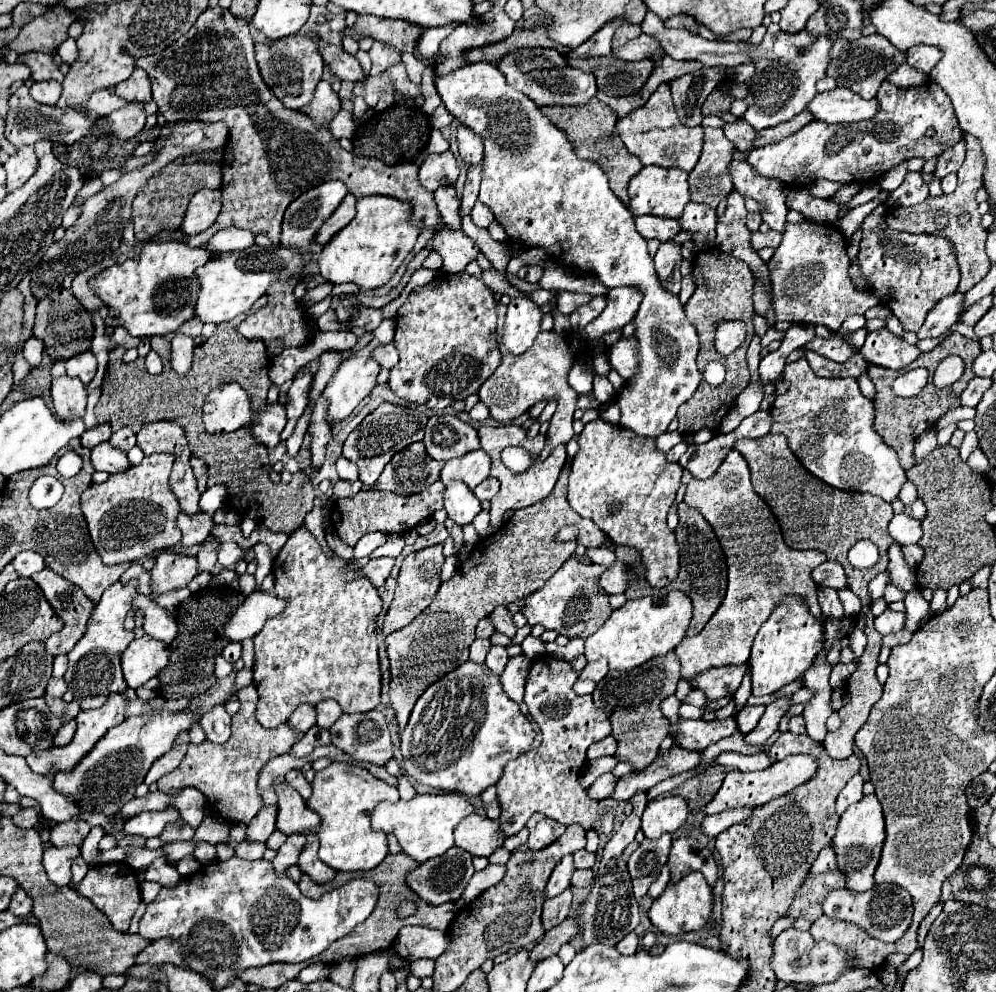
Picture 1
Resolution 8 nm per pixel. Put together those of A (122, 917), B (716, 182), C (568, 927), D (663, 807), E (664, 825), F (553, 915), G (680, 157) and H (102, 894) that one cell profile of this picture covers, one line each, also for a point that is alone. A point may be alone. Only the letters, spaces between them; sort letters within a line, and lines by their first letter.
A H
B
C
D E
F
G

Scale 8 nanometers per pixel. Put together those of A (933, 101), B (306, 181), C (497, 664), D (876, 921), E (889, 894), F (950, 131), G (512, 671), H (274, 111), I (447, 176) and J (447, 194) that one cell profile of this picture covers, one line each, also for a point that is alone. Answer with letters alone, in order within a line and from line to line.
A F
B H
C
D E
G
I
J

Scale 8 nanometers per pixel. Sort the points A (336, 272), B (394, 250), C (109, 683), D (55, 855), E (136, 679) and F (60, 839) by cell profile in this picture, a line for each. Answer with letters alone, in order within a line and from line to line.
A B
C
D
E
F

